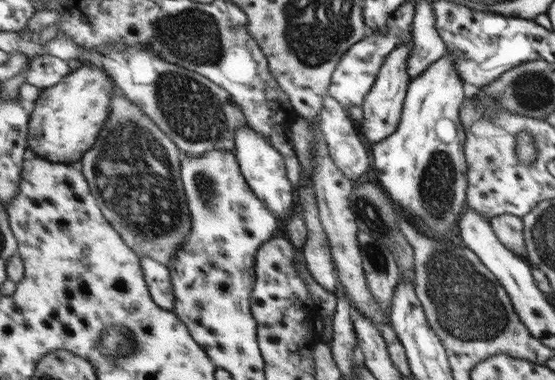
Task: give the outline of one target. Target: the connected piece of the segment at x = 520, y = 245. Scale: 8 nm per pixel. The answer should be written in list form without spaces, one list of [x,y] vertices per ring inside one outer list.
[[[499,215],[489,220],[495,235],[499,241],[513,251],[517,256],[527,259],[526,238],[523,236],[526,226],[522,222],[522,217],[513,215]]]

